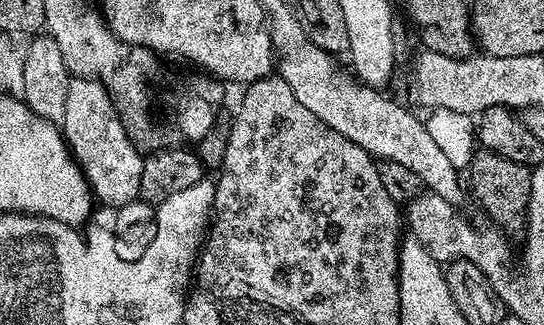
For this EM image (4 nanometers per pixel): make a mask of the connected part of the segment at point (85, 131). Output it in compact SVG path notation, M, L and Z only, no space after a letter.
M74 77L71 80L60 128L97 200L99 197L104 204L119 207L139 198L143 154L126 134L109 91L99 81L88 77Z

